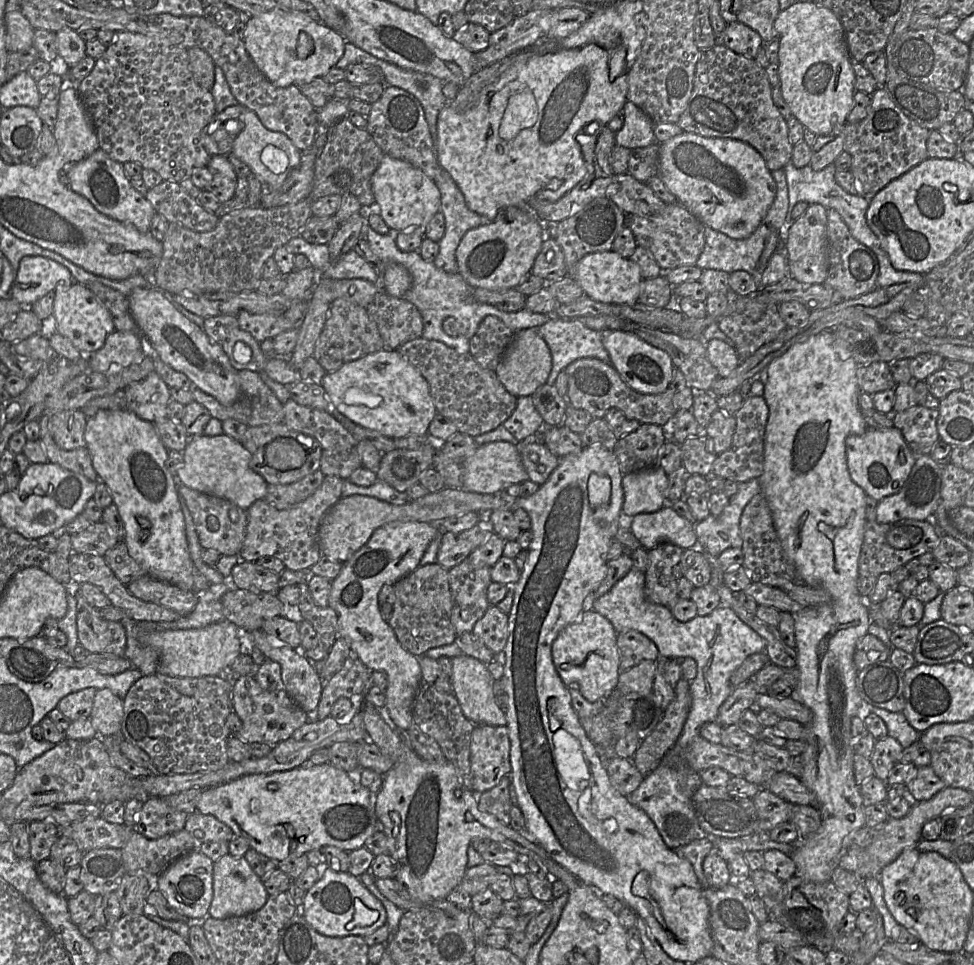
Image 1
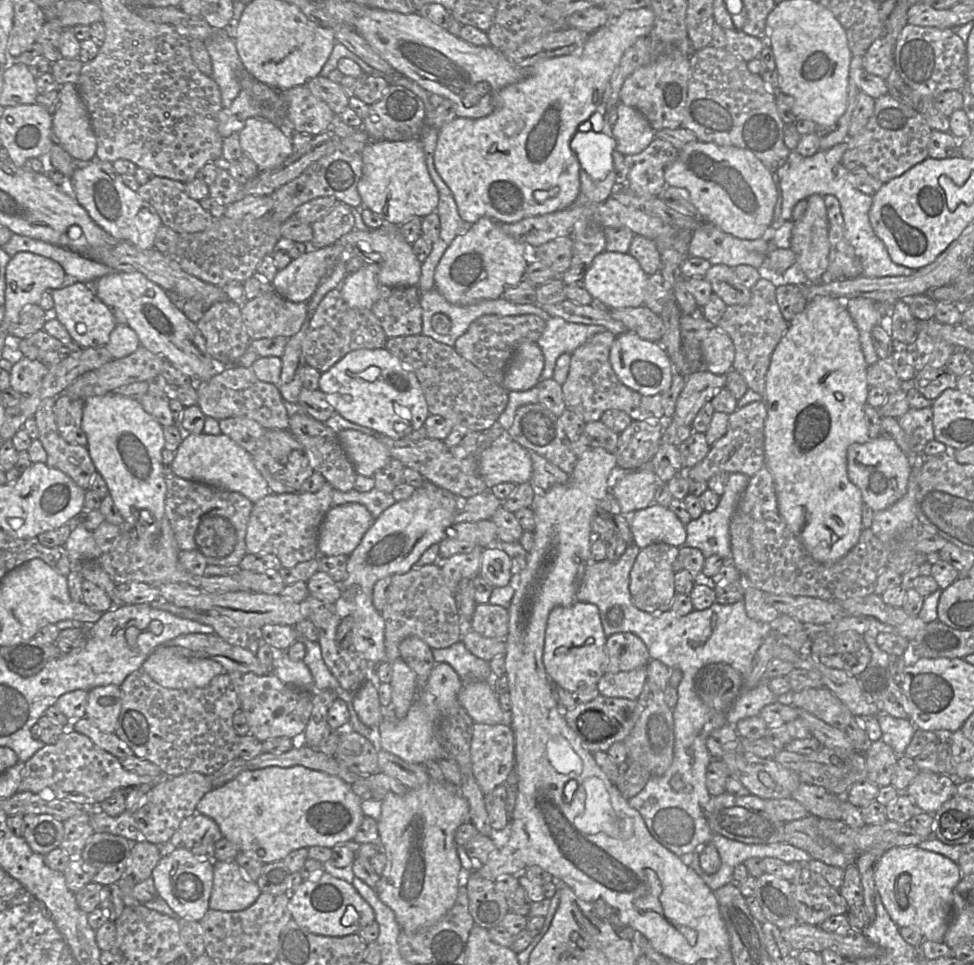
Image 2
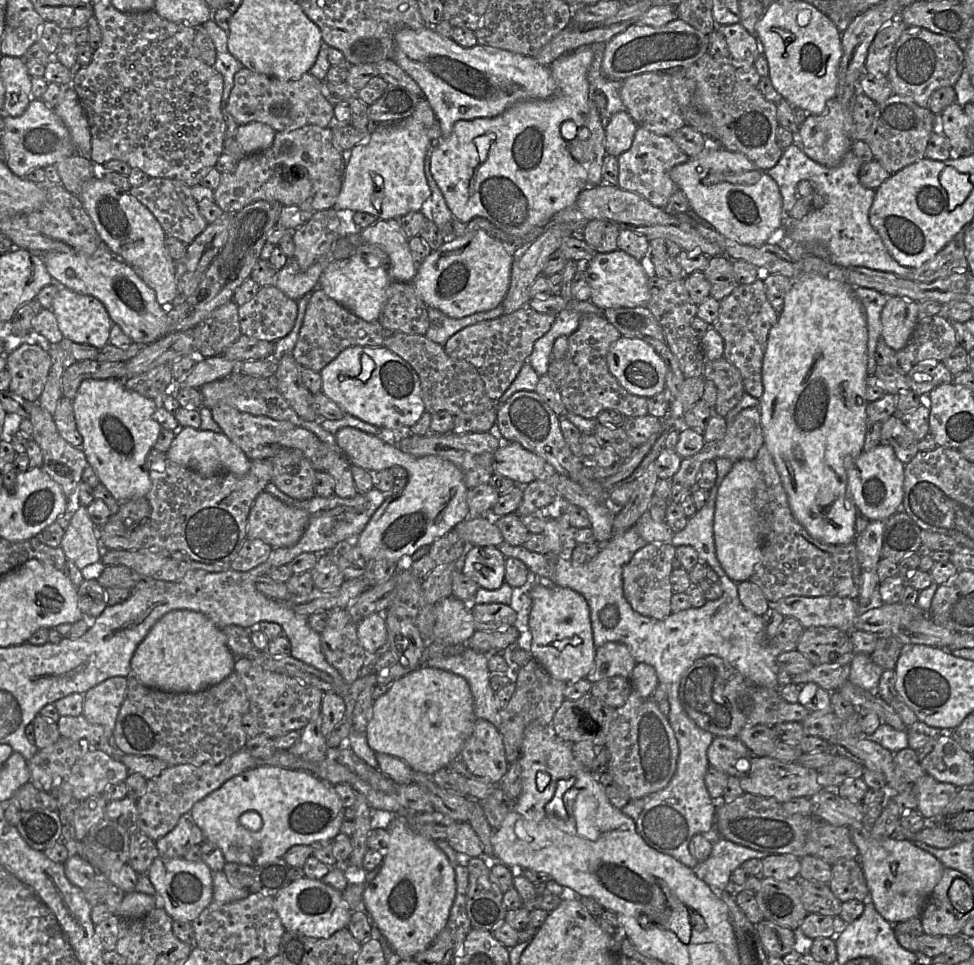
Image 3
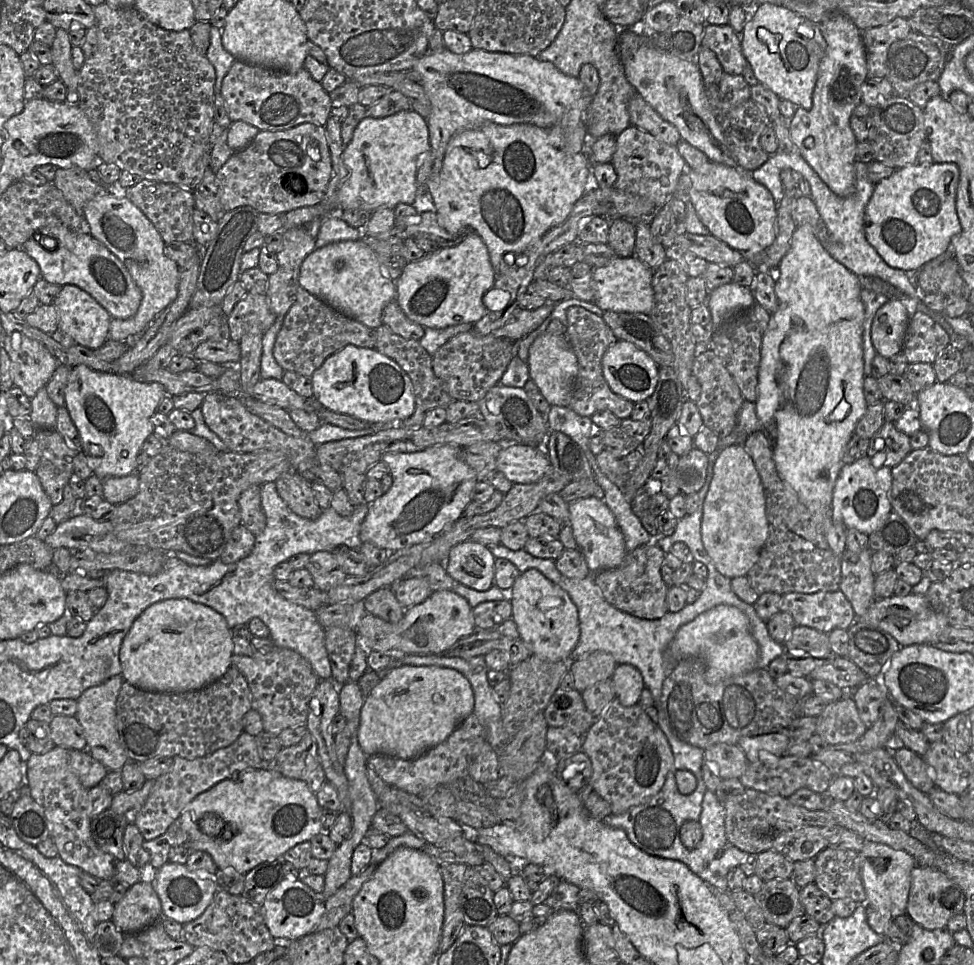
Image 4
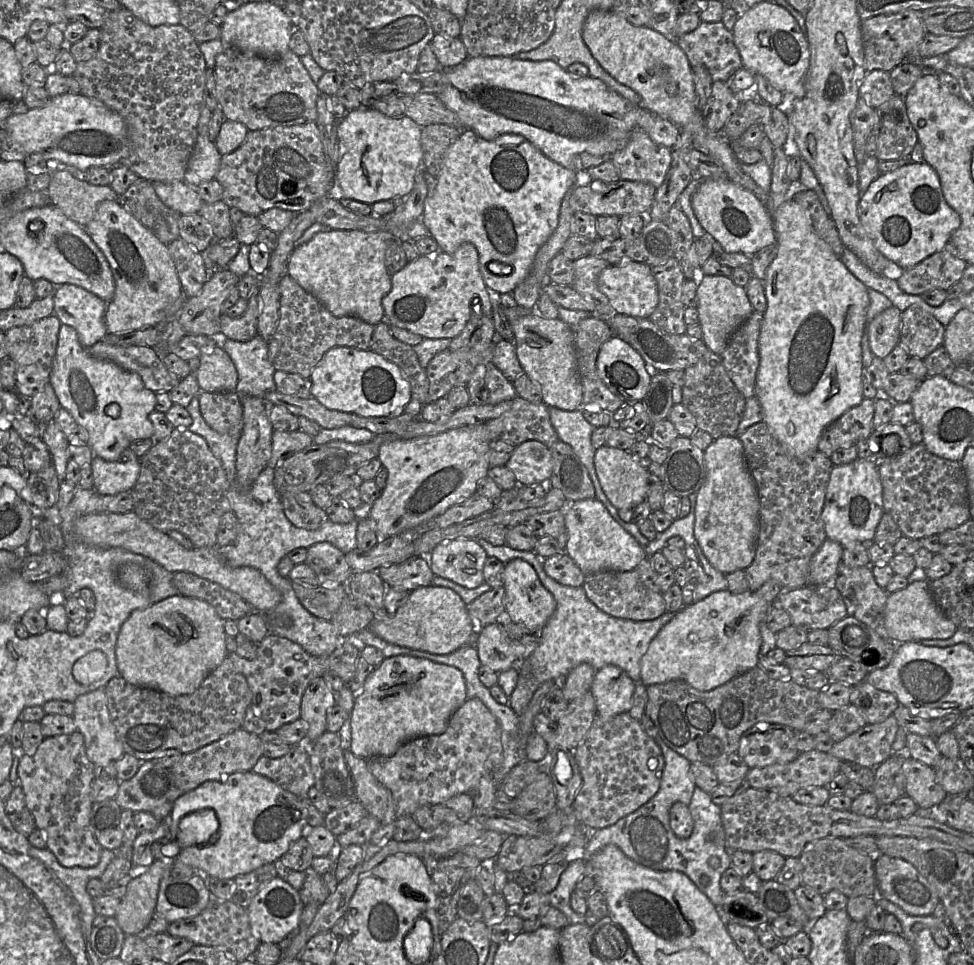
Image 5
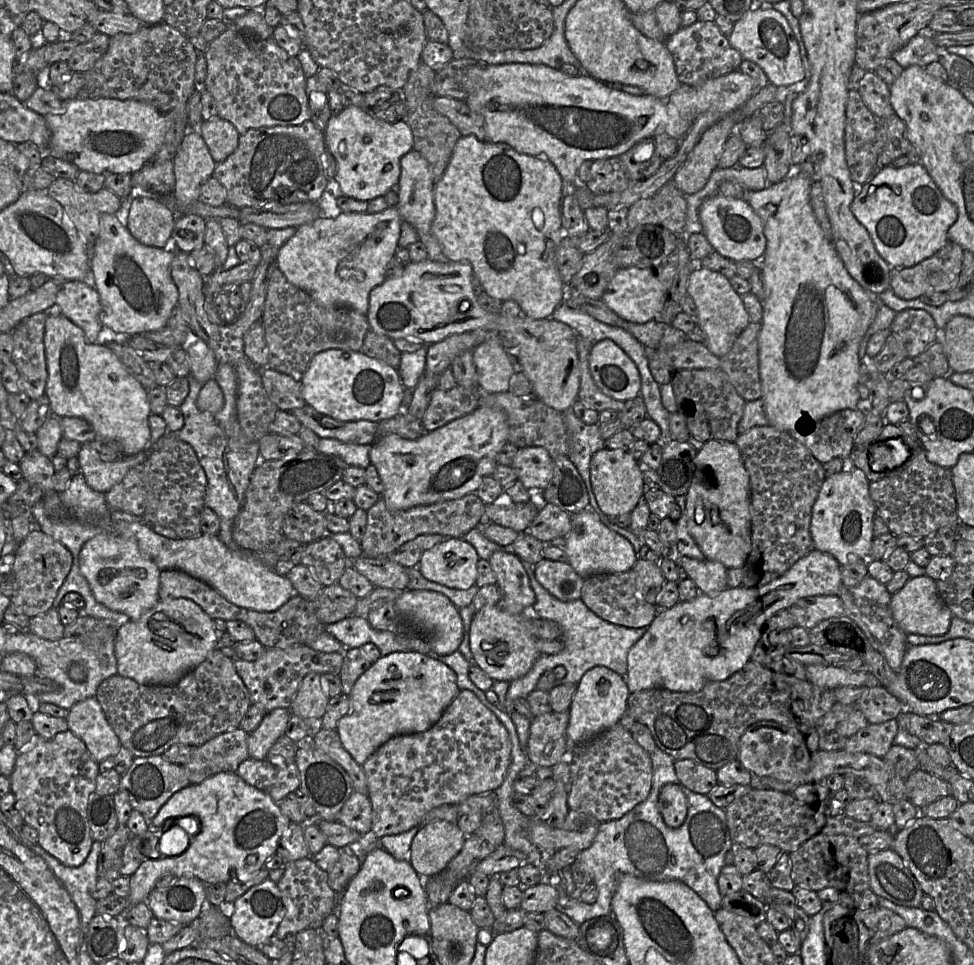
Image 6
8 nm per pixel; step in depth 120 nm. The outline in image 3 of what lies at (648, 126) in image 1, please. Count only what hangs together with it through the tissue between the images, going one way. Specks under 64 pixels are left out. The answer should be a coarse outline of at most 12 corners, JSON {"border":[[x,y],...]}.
{"border":[[627,111],[605,127],[607,155],[618,157],[633,142],[638,125]]}

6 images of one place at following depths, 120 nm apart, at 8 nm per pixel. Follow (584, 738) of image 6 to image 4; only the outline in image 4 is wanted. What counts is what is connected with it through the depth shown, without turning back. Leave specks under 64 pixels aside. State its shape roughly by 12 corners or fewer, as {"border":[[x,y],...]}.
{"border":[[618,664],[611,677],[615,699],[638,703],[644,681],[630,664]]}

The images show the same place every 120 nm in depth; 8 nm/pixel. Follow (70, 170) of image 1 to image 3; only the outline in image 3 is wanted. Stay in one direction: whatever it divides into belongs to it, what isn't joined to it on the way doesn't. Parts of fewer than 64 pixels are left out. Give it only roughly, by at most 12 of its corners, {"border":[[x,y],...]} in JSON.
{"border":[[99,177],[79,197],[110,251],[176,296],[176,262],[151,211]]}

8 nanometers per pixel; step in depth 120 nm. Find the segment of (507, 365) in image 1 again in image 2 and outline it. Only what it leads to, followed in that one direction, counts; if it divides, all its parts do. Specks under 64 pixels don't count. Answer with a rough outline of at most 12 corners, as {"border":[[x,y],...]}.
{"border":[[523,342],[506,370],[508,391],[540,382],[544,357],[537,342]]}

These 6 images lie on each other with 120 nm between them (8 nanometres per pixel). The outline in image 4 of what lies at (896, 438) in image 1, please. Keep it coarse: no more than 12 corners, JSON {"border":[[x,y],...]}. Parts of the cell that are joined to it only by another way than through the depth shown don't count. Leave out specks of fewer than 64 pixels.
{"border":[[844,464],[833,522],[867,535],[892,511],[891,468]]}

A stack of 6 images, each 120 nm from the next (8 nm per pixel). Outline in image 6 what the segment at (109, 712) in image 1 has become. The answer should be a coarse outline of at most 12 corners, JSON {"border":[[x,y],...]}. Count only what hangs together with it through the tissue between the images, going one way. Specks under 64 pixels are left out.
{"border":[[96,697],[66,718],[98,763],[121,744]]}

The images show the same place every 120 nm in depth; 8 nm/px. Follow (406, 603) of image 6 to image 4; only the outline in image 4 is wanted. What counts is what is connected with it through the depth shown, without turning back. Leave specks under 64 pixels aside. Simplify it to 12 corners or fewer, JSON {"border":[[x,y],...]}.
{"border":[[433,591],[390,623],[358,618],[368,650],[440,655],[476,630],[472,608]]}

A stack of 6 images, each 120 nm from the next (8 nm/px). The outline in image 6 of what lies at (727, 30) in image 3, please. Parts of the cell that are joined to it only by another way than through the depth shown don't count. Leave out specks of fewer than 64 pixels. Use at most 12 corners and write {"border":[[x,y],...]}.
{"border":[[714,21],[665,39],[678,80],[698,86],[739,70]]}

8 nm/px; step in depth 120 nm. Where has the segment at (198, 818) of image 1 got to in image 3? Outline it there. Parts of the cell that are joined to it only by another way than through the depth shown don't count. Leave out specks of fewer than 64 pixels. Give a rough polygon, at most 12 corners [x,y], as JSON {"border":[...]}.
{"border":[[191,814],[154,842],[158,857],[183,858],[204,841]]}

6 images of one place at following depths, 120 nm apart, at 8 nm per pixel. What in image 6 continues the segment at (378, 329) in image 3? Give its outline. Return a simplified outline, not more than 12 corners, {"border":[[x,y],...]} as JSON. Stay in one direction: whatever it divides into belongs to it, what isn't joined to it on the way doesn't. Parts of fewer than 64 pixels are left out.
{"border":[[276,264],[260,321],[263,368],[301,380],[328,349],[361,351],[350,307],[319,306]]}

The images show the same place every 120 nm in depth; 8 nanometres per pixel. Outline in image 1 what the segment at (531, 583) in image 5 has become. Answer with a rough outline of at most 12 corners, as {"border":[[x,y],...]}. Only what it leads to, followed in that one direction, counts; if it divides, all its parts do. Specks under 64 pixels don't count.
{"border":[[587,610],[552,644],[568,688],[605,700],[620,674],[617,635]]}

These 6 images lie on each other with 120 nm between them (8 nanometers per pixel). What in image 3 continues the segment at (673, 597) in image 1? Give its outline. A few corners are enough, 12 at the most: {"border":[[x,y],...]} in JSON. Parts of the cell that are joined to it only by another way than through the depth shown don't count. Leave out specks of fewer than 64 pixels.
{"border":[[648,543],[623,567],[632,608],[653,619],[672,613],[676,548]]}

